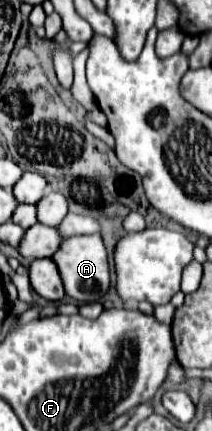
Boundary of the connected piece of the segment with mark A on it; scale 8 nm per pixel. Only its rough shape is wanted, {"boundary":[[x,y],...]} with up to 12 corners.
{"boundary":[[99,234],[61,240],[51,260],[69,298],[101,302],[109,290]]}

